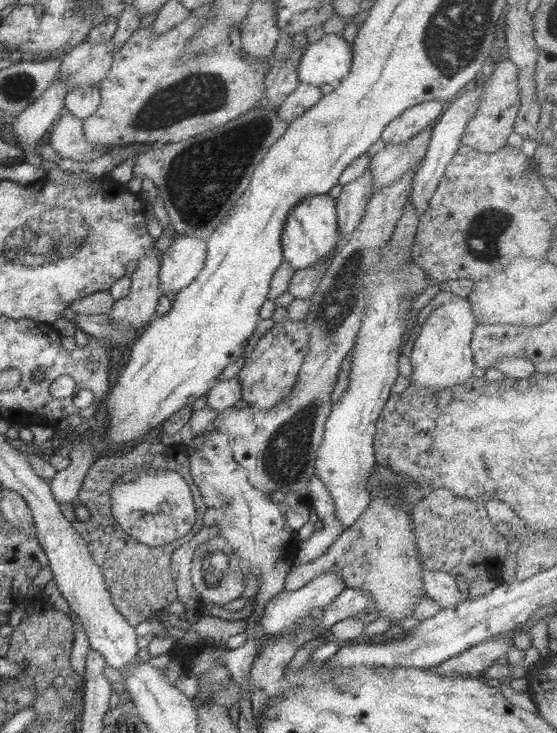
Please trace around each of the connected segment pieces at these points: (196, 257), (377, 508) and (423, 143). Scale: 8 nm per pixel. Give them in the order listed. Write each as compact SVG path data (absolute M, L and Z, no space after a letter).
M176 234L176 240L164 253L159 270L160 294L172 296L188 286L205 265L207 241Z
M377 494L372 496L368 508L354 526L345 530L322 557L294 565L286 577L282 592L300 590L324 573L336 573L344 580L344 585L370 596L379 618L388 618L391 625L400 626L405 618L412 616L422 596L425 596L425 570L419 560L411 516L398 500L389 496L381 498Z
M434 125L420 131L410 140L400 144L385 145L382 152L371 156L369 172L371 172L373 191L398 180L405 172L412 170L424 158L430 135Z

